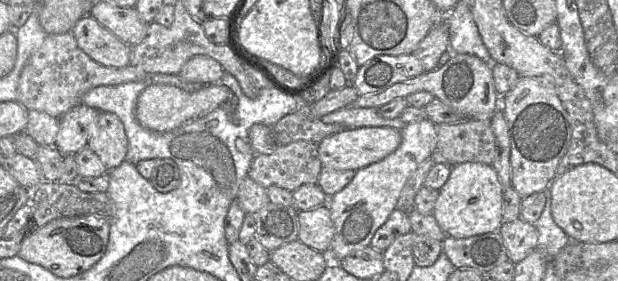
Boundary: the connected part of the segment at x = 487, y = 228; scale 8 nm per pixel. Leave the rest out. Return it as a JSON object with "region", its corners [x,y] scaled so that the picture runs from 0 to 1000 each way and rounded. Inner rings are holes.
{"region":[[[756,577],[731,591],[723,648],[710,676],[699,765],[722,840],[744,851],[807,822],[812,758],[814,662],[799,598]]]}

